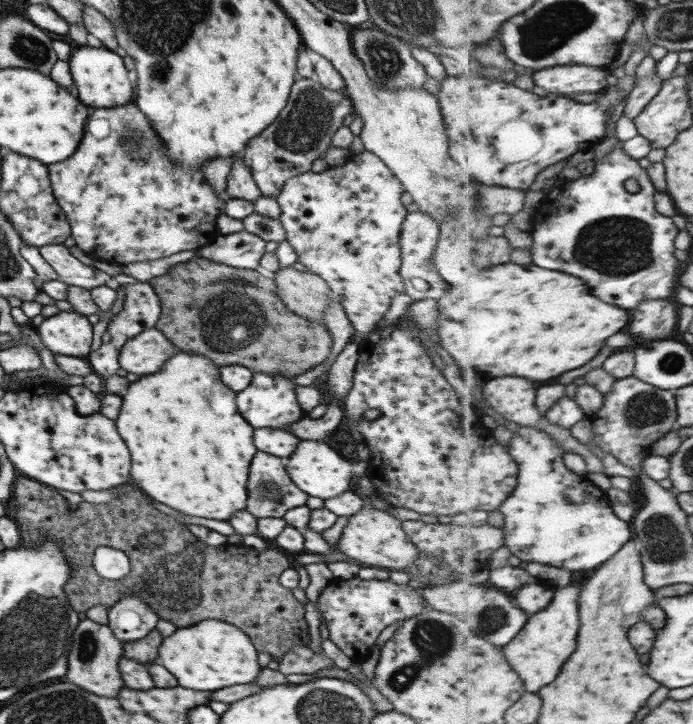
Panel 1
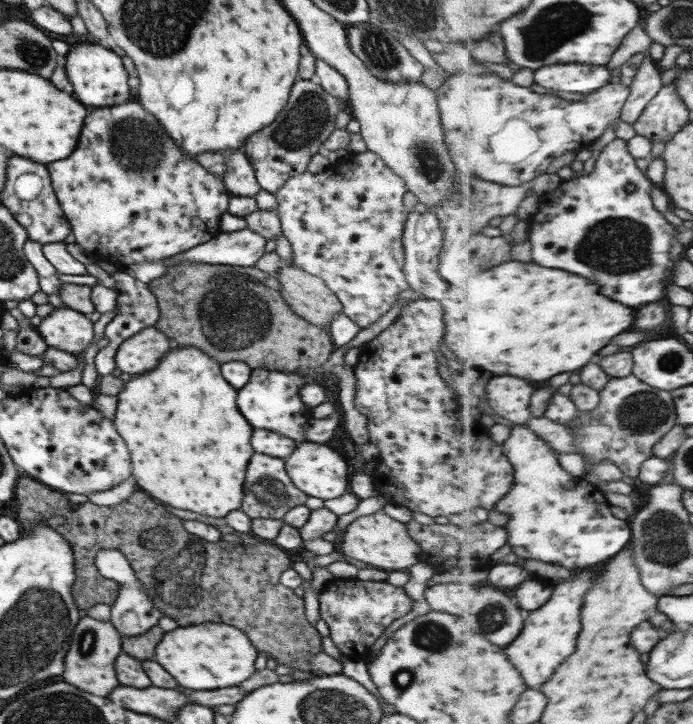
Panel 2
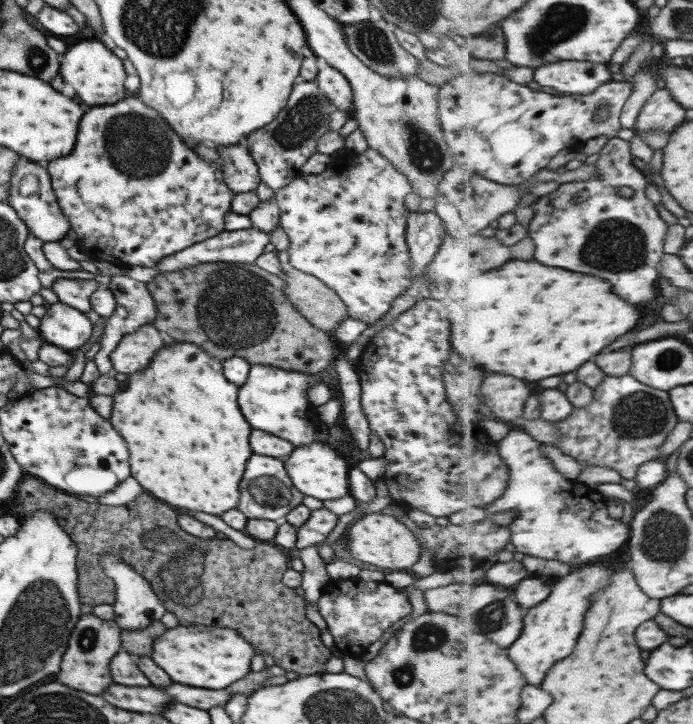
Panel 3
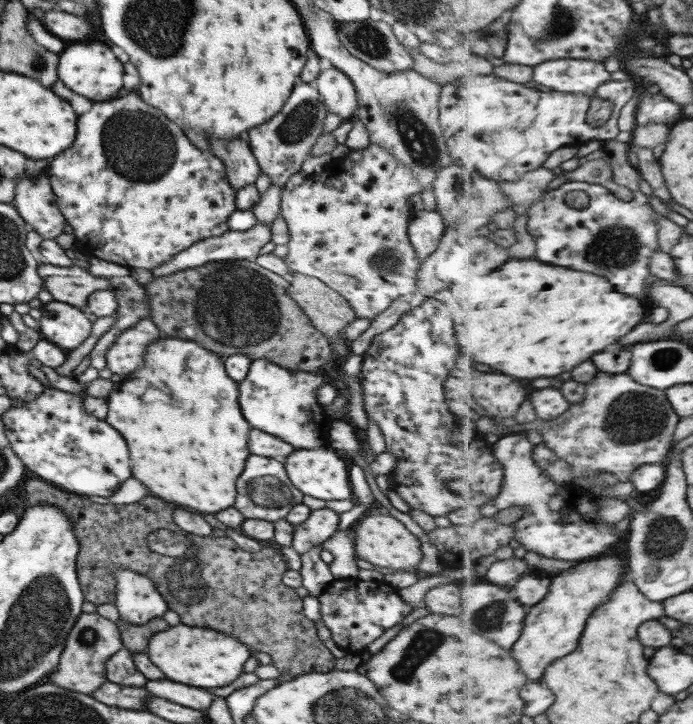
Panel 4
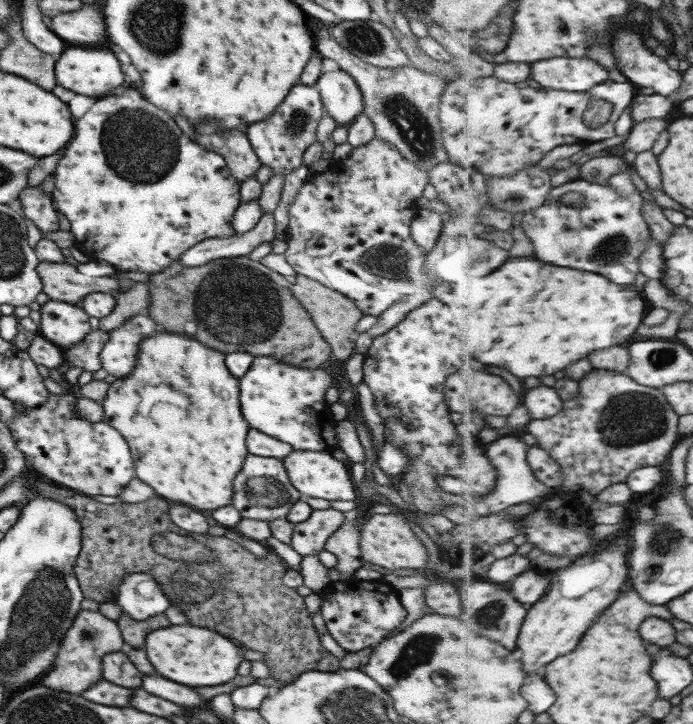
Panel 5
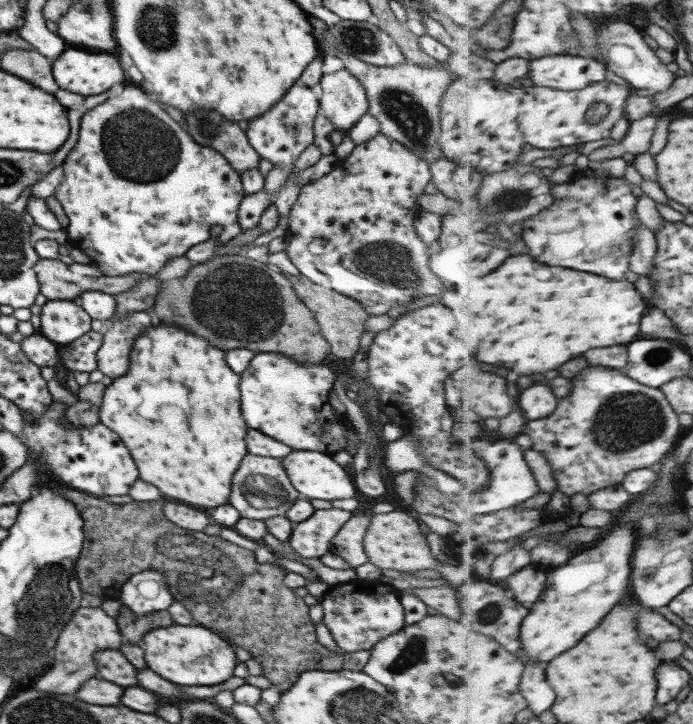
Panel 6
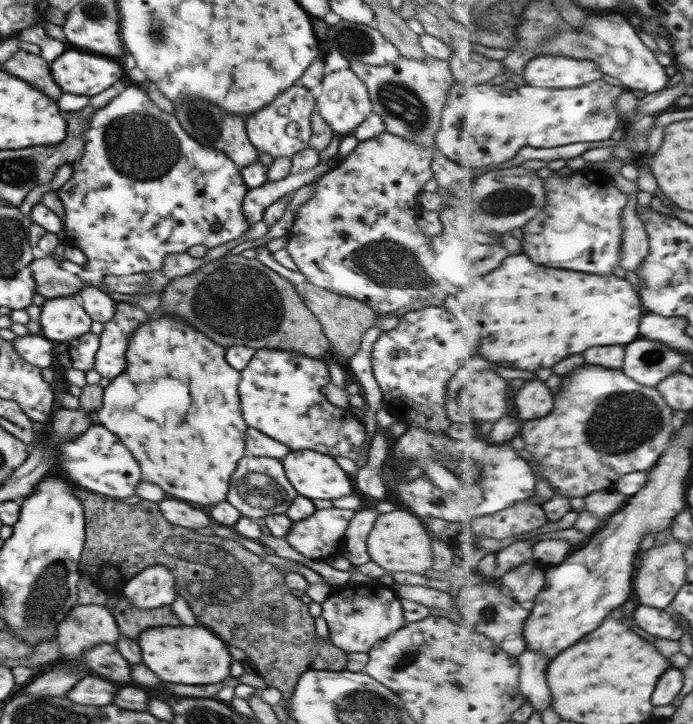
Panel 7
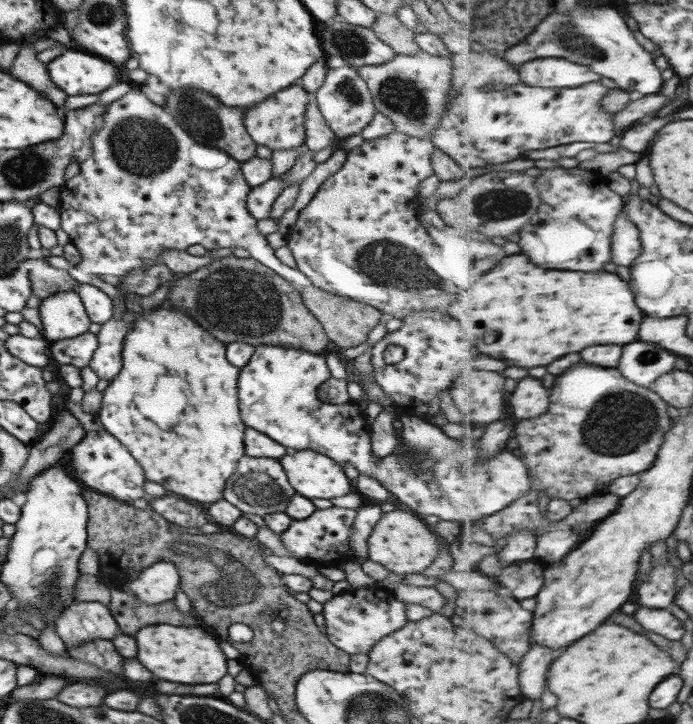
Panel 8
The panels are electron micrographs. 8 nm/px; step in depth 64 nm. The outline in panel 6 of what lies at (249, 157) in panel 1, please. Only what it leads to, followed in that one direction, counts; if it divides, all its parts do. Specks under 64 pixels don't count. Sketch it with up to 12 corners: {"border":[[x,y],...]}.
{"border":[[294,84],[244,131],[262,159],[294,169],[321,114]]}

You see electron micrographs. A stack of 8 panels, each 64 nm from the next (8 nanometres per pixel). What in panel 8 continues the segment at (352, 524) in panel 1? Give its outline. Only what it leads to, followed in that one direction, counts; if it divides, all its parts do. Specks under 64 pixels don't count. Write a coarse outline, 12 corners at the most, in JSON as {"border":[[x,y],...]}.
{"border":[[386,512],[369,558],[414,576],[436,560],[438,538],[414,514]]}

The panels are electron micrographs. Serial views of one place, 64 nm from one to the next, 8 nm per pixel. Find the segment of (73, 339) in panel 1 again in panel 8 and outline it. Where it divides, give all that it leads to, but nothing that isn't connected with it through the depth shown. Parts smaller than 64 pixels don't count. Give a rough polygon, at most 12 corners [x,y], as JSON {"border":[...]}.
{"border":[[76,290],[58,291],[38,310],[50,342],[92,324]]}

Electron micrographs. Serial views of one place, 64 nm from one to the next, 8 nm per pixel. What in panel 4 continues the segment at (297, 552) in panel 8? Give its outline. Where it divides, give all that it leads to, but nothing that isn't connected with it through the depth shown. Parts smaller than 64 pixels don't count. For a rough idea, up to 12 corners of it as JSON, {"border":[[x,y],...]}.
{"border":[[317,509],[295,525],[292,548],[300,555],[336,532],[338,514]]}

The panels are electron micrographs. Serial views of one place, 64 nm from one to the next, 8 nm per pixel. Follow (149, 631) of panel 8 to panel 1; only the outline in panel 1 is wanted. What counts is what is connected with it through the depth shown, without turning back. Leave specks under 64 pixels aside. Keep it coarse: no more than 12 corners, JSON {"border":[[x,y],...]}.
{"border":[[204,620],[164,638],[158,660],[182,688],[252,683],[247,634]]}

